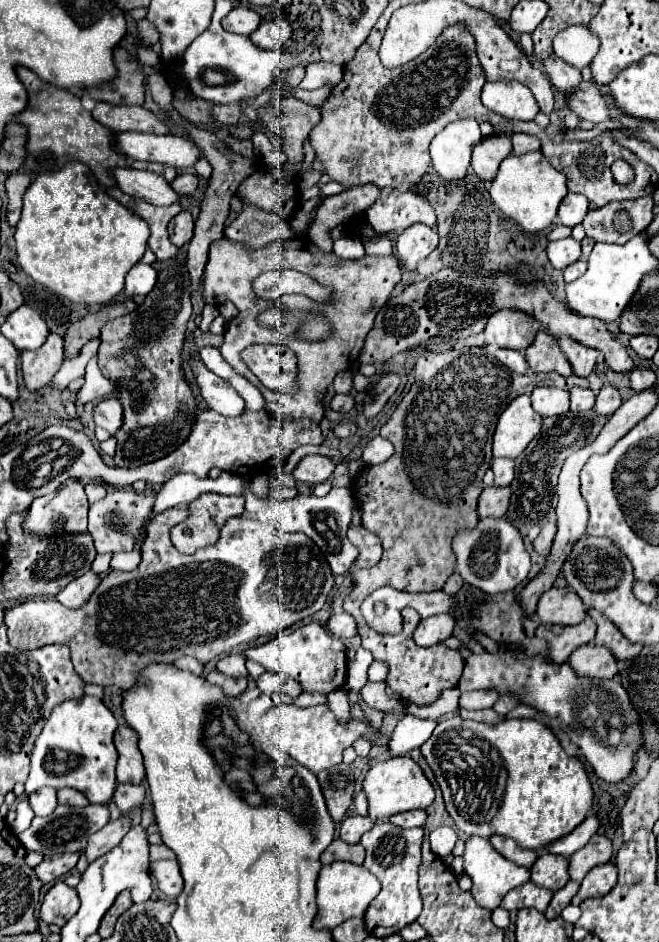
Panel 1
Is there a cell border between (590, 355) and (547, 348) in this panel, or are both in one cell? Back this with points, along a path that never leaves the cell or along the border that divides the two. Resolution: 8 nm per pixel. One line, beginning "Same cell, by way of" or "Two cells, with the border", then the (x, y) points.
Two cells, with the border (558, 339), (559, 346), (561, 347), (563, 354), (565, 354), (566, 359), (569, 361), (570, 367), (573, 369), (573, 375)

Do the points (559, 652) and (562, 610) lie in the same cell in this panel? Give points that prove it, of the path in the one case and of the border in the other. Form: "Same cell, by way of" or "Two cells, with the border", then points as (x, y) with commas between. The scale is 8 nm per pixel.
Two cells, with the border (540, 623), (560, 624), (563, 626), (577, 625), (580, 624), (583, 620), (586, 620), (588, 617)

